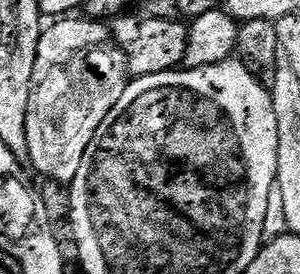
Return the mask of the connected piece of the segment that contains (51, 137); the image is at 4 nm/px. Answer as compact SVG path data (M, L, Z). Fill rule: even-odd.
M60 17L53 23L56 23L53 27L41 30L38 57L34 61L30 103L26 109L27 162L32 163L38 174L45 175L45 180L71 185L74 177L78 177L78 165L82 165L90 141L94 141L94 133L98 133L98 125L118 105L118 97L128 87L130 76L126 57L103 22L87 17Z

